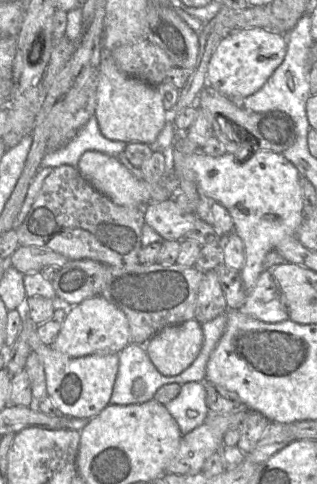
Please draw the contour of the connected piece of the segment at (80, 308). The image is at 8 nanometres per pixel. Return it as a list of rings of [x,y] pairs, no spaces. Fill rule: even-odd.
[[[96,295],[78,305],[67,307],[65,320],[50,346],[70,357],[81,357],[100,353],[119,353],[129,343],[130,327],[124,312],[101,295]]]

